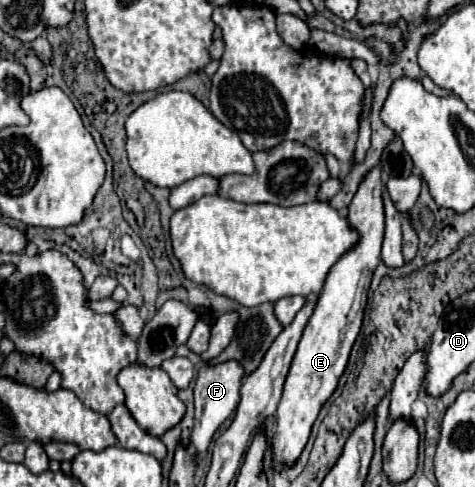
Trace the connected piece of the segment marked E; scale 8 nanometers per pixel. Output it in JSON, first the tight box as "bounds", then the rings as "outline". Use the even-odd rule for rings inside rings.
{"bounds":[272,168,384,466],"outline":[[[372,168],[364,182],[360,184],[348,214],[348,226],[360,234],[358,242],[342,254],[342,258],[330,268],[324,288],[318,296],[314,314],[310,316],[302,340],[298,344],[296,356],[292,360],[284,394],[276,412],[276,436],[272,440],[274,448],[274,464],[288,466],[298,460],[304,450],[310,428],[320,412],[320,406],[334,392],[344,368],[348,364],[348,356],[352,344],[362,326],[362,314],[368,300],[368,288],[372,280],[372,272],[380,262],[380,248],[384,238],[384,206],[382,206],[382,180],[380,168]]]}

